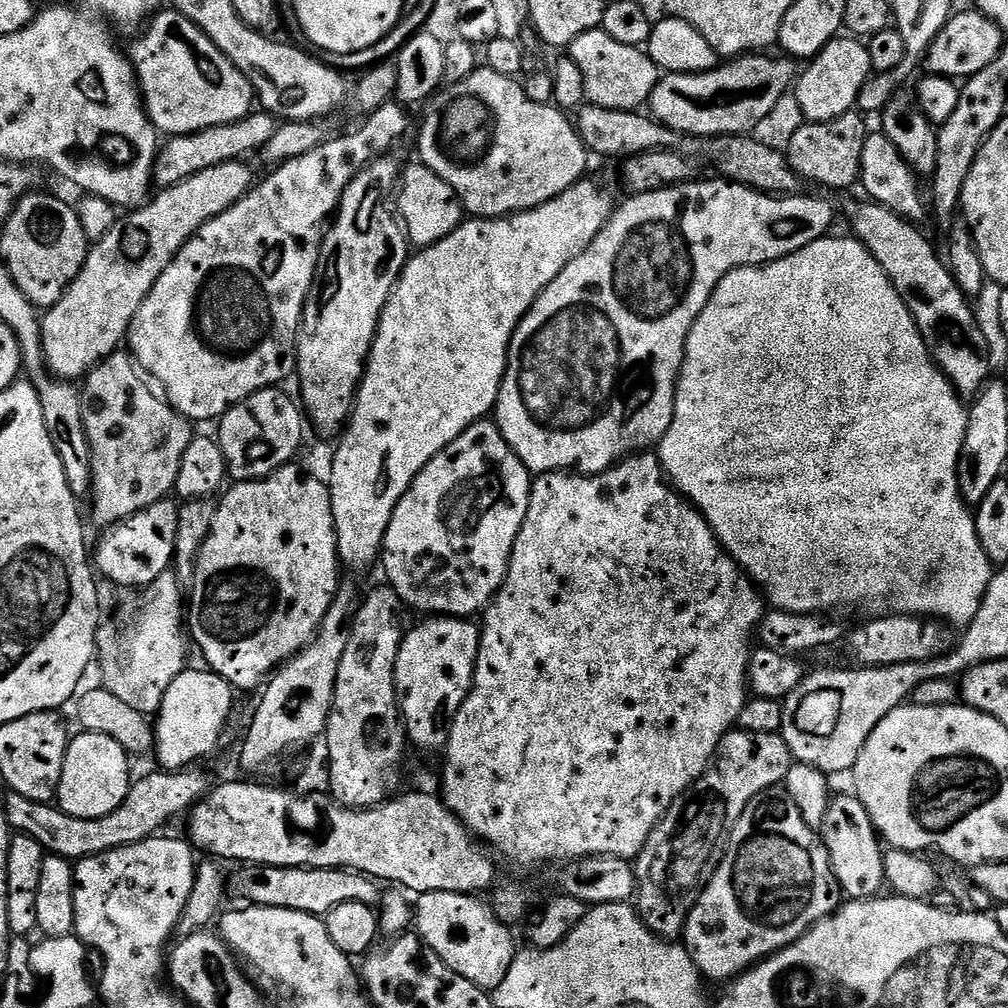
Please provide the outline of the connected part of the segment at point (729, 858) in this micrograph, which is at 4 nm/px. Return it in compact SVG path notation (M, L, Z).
M783 786L768 788L762 794L755 796L750 802L750 806L746 806L742 818L738 818L738 822L732 831L728 848L724 852L724 857L714 874L714 878L710 878L706 890L700 896L700 901L696 903L694 910L690 910L688 921L682 933L682 943L687 948L692 961L696 963L696 968L700 972L701 977L708 979L709 976L712 980L731 982L737 976L742 975L742 973L755 968L760 961L768 959L776 952L781 952L786 946L790 946L795 940L805 936L817 922L832 915L840 907L841 903L842 893L840 885L836 882L836 875L832 872L832 863L828 857L828 851L824 849L824 841L818 835L817 829L806 826L806 822L802 822L802 814L798 814L798 806L794 806L787 788Z

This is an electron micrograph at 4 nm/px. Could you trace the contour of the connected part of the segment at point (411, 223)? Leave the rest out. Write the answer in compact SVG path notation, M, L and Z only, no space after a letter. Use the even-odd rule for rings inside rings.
M423 162L415 163L405 172L403 169L398 180L398 195L394 204L409 241L417 249L421 249L436 244L449 236L455 228L459 228L466 213L455 190L445 180L438 178L438 174L434 174L434 170L430 170Z

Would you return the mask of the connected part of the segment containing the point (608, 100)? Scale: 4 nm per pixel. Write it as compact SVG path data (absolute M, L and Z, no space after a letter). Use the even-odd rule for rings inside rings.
M600 28L579 36L570 46L570 55L574 62L578 62L578 70L582 70L582 82L587 103L597 104L599 108L606 110L634 112L643 109L643 104L645 107L651 101L652 92L662 75L661 69L657 68L656 63L652 61L644 48L626 46L625 43L610 38L610 34L606 34Z

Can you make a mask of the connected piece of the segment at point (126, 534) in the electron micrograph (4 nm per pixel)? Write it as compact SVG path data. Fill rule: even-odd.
M165 498L146 506L141 512L134 516L127 516L125 520L120 520L107 529L108 532L100 540L100 545L94 548L94 568L101 577L113 580L116 584L121 584L124 588L134 588L133 590L143 590L154 582L163 571L173 567L176 551L174 542L178 542L178 514L180 504L175 499Z

